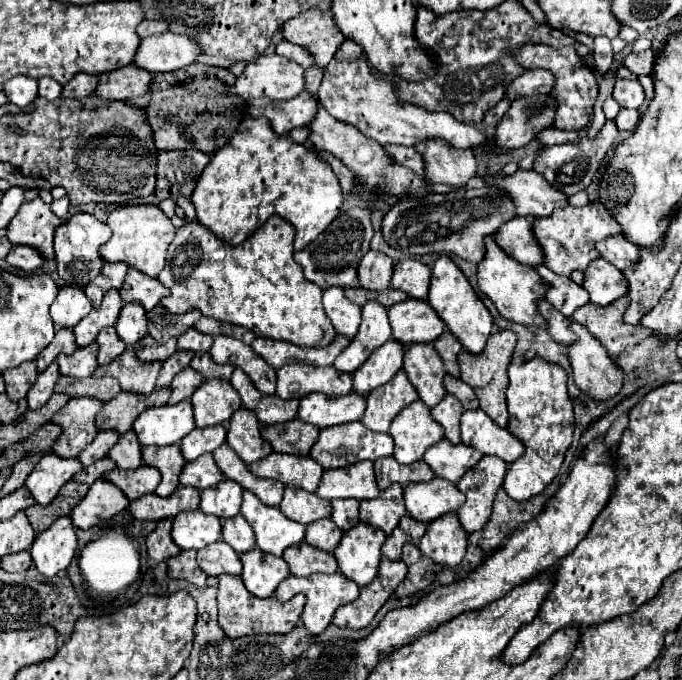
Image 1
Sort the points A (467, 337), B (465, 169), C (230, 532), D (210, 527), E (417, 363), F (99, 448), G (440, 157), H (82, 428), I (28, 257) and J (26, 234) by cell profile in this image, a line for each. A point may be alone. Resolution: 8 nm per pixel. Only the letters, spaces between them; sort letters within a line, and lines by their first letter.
A
B G
C
D
E
F
H
I
J

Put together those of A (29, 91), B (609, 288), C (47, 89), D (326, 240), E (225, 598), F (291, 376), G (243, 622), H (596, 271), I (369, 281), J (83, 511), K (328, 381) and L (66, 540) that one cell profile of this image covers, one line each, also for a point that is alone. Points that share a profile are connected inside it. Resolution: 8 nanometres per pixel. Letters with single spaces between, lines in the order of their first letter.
A
B H
C
D
E G
F K
I
J
L

